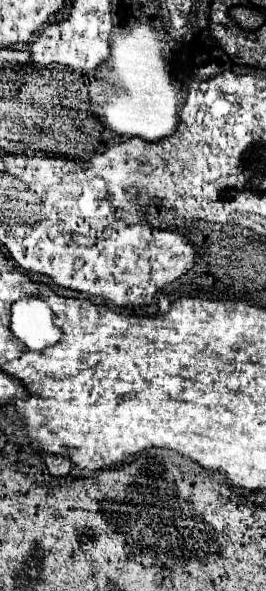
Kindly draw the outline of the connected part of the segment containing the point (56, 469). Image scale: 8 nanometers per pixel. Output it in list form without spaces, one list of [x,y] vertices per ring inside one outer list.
[[[67,454],[45,456],[45,466],[47,466],[47,472],[53,476],[67,476],[71,470],[71,460]]]

